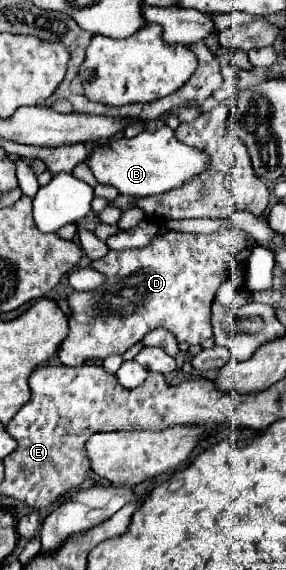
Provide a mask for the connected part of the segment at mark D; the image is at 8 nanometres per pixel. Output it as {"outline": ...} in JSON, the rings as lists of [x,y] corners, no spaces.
{"outline":[[[225,229],[213,235],[167,231],[163,235],[157,235],[147,247],[109,251],[105,257],[91,261],[91,267],[105,275],[105,283],[91,293],[71,291],[67,295],[67,303],[71,309],[69,333],[59,347],[59,361],[63,365],[83,365],[87,359],[105,359],[111,353],[123,355],[131,345],[141,341],[149,331],[157,327],[165,327],[167,331],[171,331],[179,343],[185,341],[189,345],[201,345],[201,341],[213,335],[209,309],[217,289],[229,277],[229,271],[247,263],[247,255],[253,247],[255,239],[239,229]]]}

